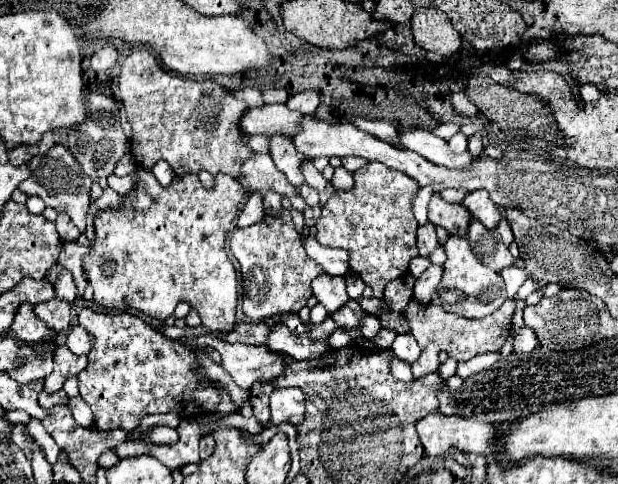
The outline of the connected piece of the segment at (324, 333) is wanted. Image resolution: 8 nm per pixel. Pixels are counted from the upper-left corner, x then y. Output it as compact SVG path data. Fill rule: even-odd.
M326 317L326 321L322 325L314 325L310 329L310 335L314 335L316 339L326 339L334 329L338 329L338 325L334 325L332 317Z

